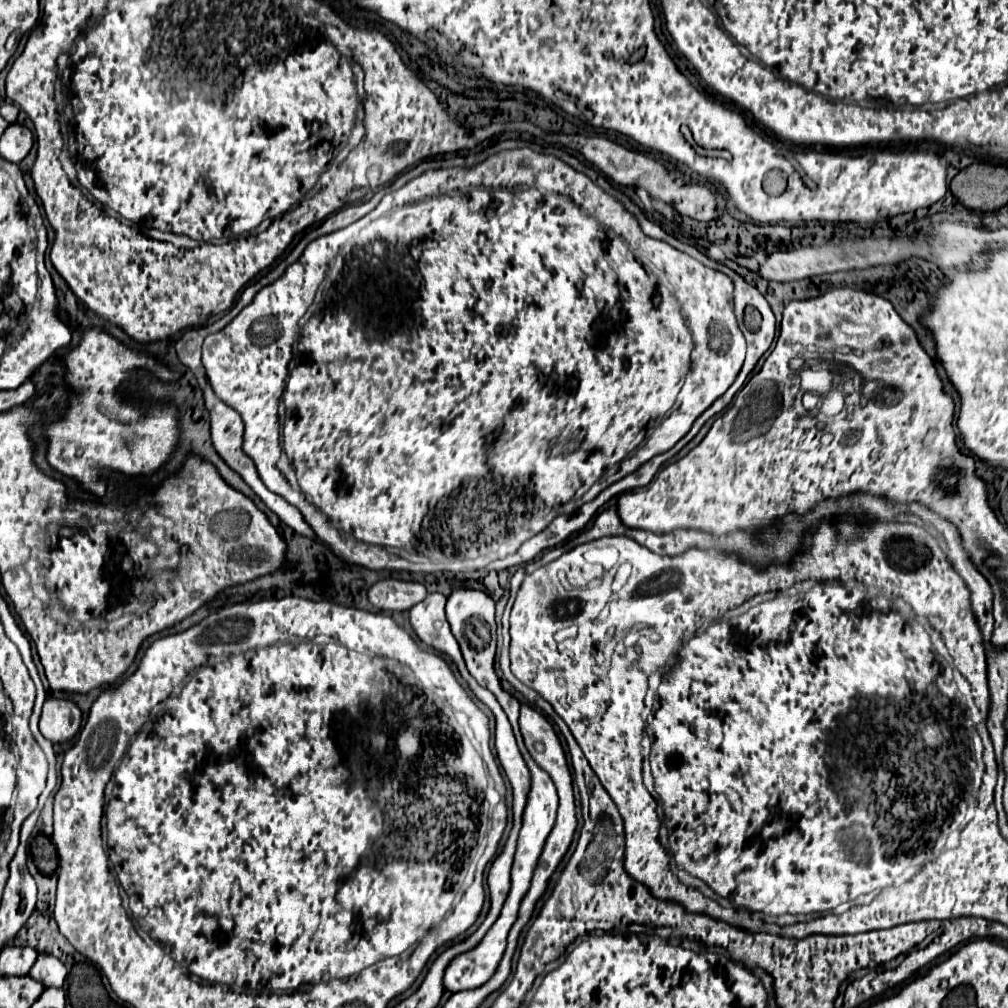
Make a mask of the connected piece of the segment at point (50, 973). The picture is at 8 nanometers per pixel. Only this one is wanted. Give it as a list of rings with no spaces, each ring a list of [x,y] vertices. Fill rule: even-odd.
[[[39,954],[35,966],[31,968],[31,978],[39,980],[45,988],[63,988],[65,978],[67,978],[67,968],[63,966],[63,962],[59,962],[55,956],[47,956],[47,954]]]

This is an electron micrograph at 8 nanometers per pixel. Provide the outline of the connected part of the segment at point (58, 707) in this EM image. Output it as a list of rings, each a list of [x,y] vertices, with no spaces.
[[[49,698],[43,704],[43,714],[39,720],[41,734],[53,744],[71,740],[81,728],[81,710],[63,698]]]

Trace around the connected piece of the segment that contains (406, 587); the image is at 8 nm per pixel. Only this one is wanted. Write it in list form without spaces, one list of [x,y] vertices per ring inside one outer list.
[[[385,578],[371,586],[369,600],[379,612],[409,610],[427,596],[427,590],[421,582]]]

